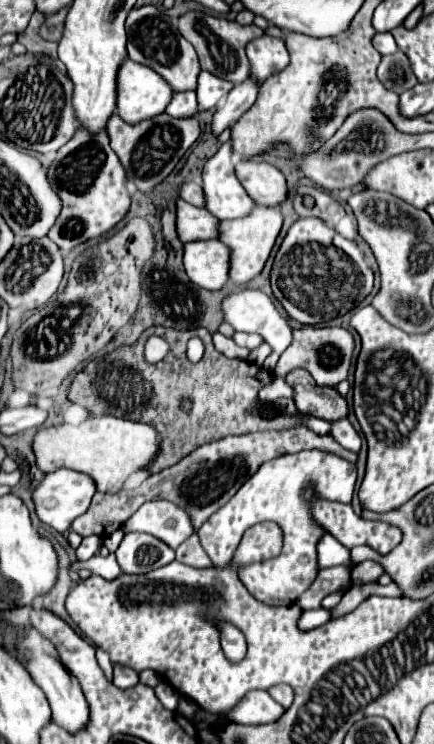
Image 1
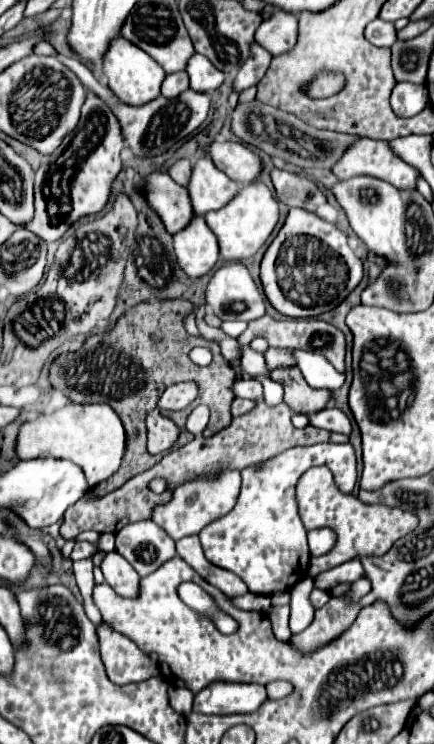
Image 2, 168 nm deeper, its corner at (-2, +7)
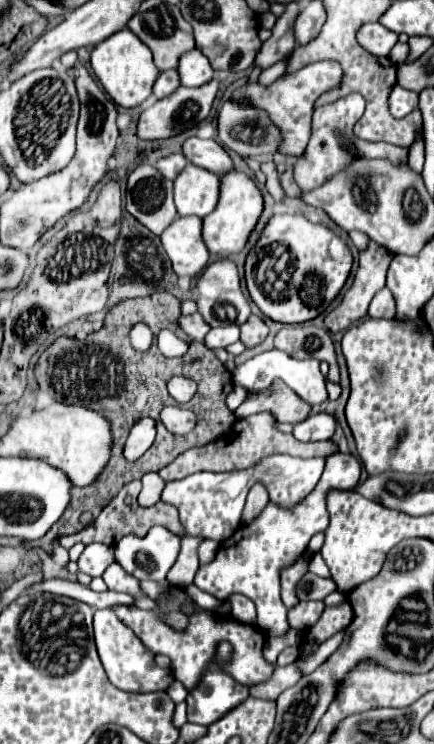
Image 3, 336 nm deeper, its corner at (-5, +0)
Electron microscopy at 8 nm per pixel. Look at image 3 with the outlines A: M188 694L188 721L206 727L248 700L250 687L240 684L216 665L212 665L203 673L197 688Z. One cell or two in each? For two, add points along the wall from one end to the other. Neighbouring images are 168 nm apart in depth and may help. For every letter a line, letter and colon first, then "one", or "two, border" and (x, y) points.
A: one

